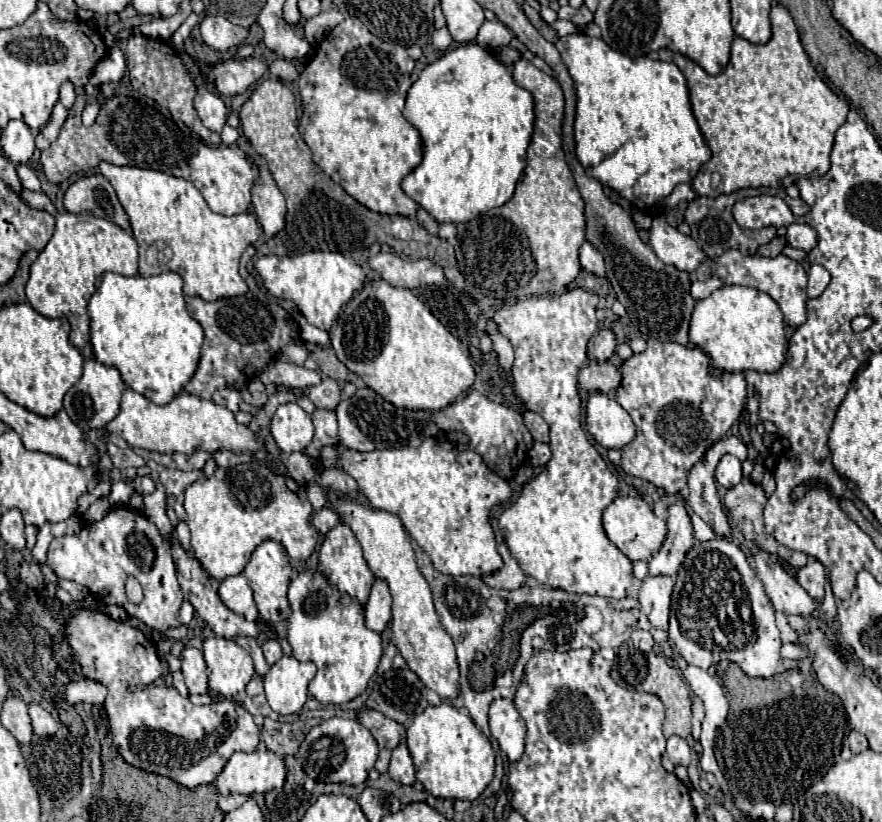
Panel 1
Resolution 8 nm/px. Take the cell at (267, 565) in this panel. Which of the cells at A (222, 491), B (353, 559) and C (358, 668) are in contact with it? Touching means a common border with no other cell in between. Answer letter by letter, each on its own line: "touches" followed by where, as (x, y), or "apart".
A: touches (261, 543)
B: apart
C: touches (287, 597)

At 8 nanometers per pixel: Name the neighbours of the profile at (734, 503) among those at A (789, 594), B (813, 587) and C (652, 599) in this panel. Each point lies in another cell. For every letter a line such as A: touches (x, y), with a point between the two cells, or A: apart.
A: touches (771, 555)
B: touches (803, 565)
C: apart

